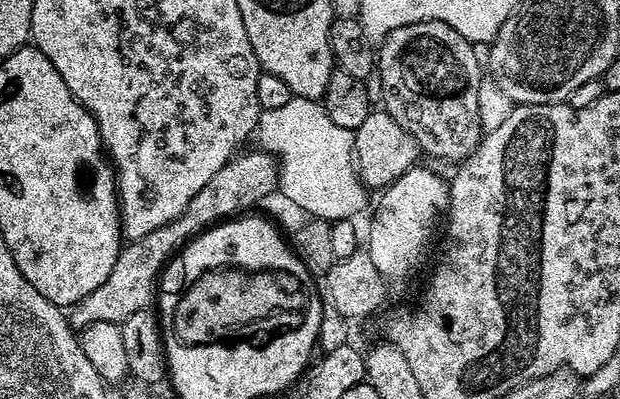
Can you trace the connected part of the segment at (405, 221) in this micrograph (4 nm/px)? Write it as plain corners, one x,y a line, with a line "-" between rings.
412,168
406,170
396,182
382,191
379,207
375,210
375,219
371,222
367,234
365,230
365,249
373,260
377,272
388,283
403,282
419,266
423,253
427,250
427,241
431,238
431,229
435,226
435,217
446,211
449,186
439,174
431,170

